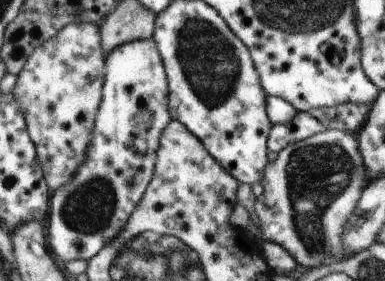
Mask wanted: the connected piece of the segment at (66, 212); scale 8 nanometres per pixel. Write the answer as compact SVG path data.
M152 38L132 41L112 49L105 58L102 101L96 113L92 141L86 151L86 161L78 167L70 183L53 191L47 216L46 241L49 251L63 265L72 260L91 260L121 231L140 203L154 175L159 139L171 121L169 87L162 57Z

